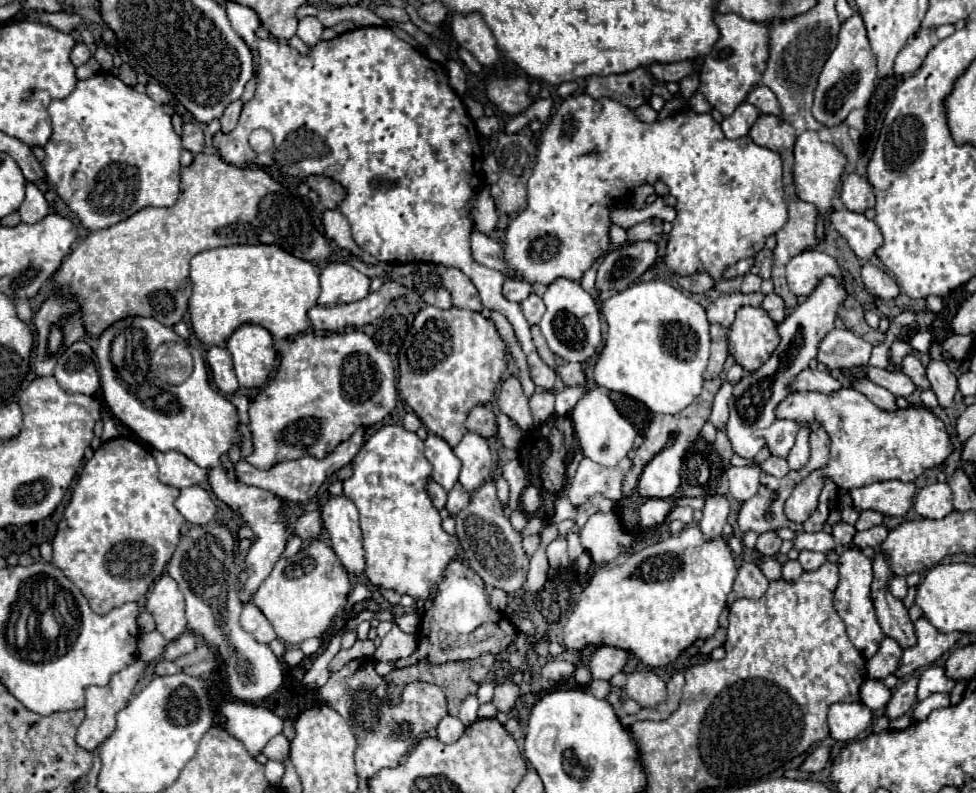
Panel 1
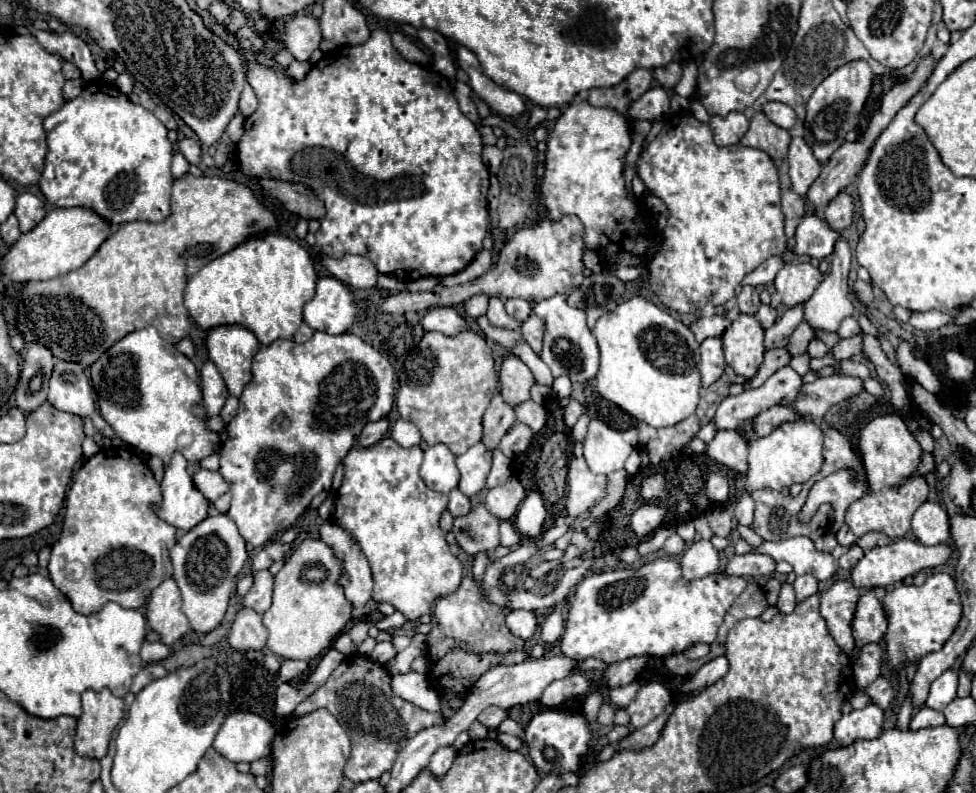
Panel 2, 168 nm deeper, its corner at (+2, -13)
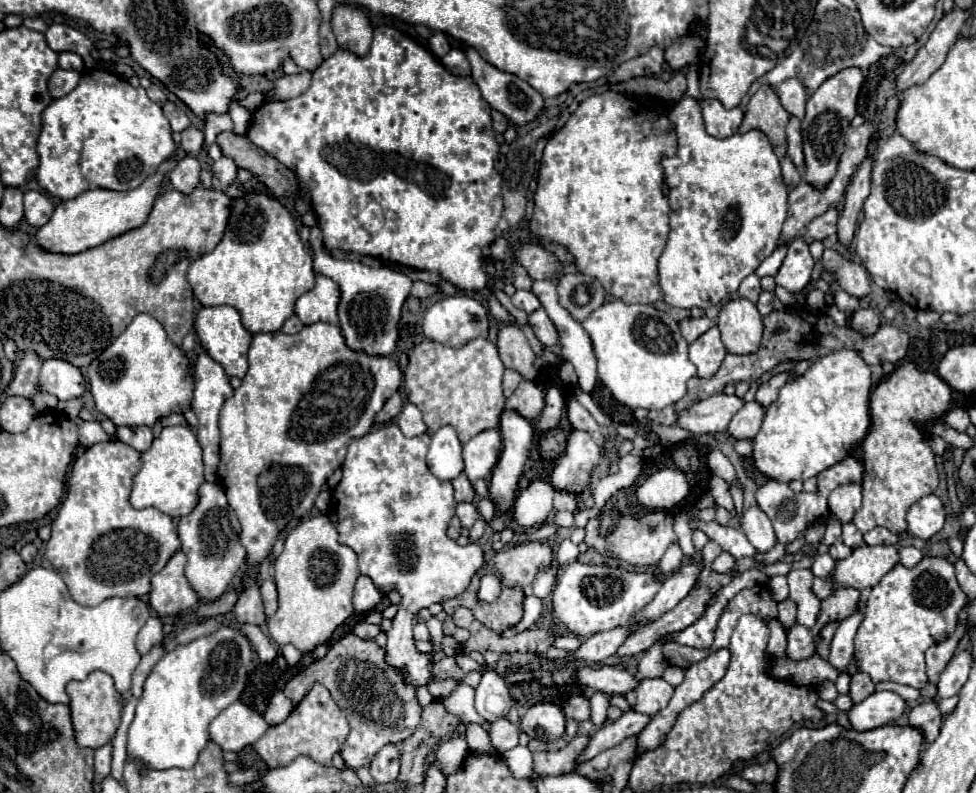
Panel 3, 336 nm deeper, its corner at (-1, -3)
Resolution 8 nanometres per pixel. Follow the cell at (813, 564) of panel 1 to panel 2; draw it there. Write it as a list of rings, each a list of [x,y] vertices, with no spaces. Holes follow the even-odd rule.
[[[810,573],[796,577],[794,581],[794,591],[796,591],[796,601],[804,601],[806,597],[818,593],[818,581]]]

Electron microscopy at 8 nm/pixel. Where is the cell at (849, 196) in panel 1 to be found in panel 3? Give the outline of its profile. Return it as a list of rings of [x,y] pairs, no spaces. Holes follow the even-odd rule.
[[[831,207],[825,215],[815,217],[815,219],[807,225],[807,229],[805,229],[805,233],[803,233],[803,239],[805,239],[807,243],[823,241],[825,237],[833,235],[835,231],[837,231],[837,209]]]

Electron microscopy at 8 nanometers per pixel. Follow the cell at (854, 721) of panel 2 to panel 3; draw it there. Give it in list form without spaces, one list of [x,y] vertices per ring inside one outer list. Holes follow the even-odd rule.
[[[879,691],[869,695],[857,707],[851,707],[849,721],[855,731],[869,731],[899,719],[905,713],[905,707],[905,699],[895,691]]]

